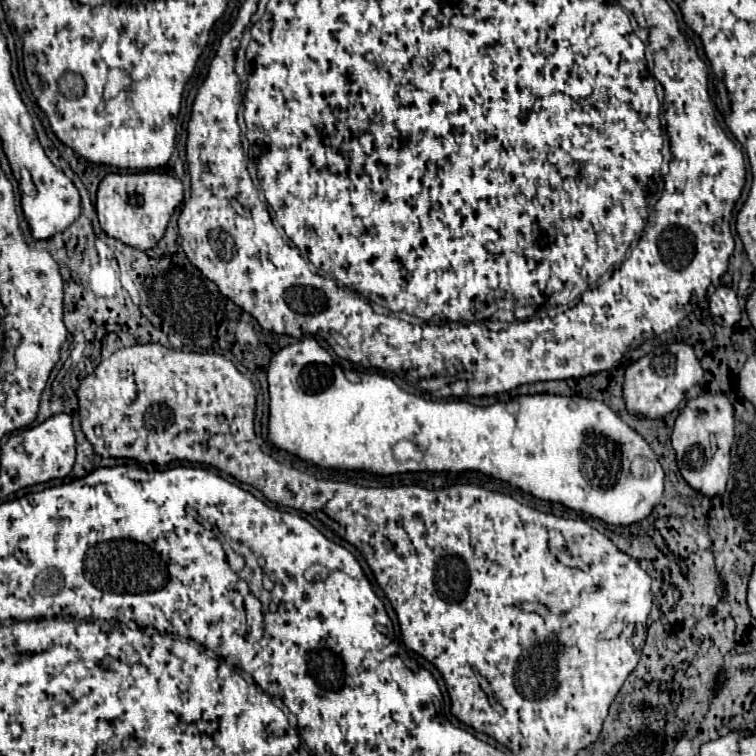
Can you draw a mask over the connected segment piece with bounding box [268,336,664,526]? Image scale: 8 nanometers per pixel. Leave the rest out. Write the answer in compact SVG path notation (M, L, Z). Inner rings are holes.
M304 337L301 340L295 341L278 350L270 364L268 364L268 394L270 394L270 418L268 418L268 440L302 458L302 460L308 460L316 466L322 466L322 468L332 468L332 470L366 470L370 474L378 474L378 476L390 476L390 474L402 474L402 472L416 472L416 470L432 470L432 472L464 472L464 470L472 470L472 472L482 472L486 476L492 476L492 478L498 478L498 480L504 480L540 500L550 500L550 502L558 502L558 504L564 504L566 508L572 508L576 512L584 512L584 514L590 514L594 518L600 518L604 520L606 524L612 524L612 526L632 526L632 524L638 524L640 520L644 520L646 516L652 514L654 506L660 502L662 498L662 492L664 492L664 472L662 472L662 466L658 464L658 458L656 454L652 452L652 448L648 446L648 442L636 434L626 422L622 422L620 416L616 416L604 402L596 402L596 400L588 400L588 398L578 398L578 396L550 396L550 394L534 394L534 396L518 396L510 402L498 402L498 404L492 404L492 406L474 406L470 402L464 402L464 400L424 400L420 396L414 396L414 394L408 394L404 390L400 390L392 378L388 376L382 376L382 374L360 374L360 382L350 382L342 368L332 360L332 356L314 340L314 337ZM400 440L410 440L412 444L416 444L416 448L424 454L424 460L418 464L418 462L396 462L392 460L392 448L396 446L396 442Z

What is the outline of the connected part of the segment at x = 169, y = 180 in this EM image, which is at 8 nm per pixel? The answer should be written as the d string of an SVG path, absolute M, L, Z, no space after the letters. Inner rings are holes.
M138 172L138 174L108 174L102 178L96 194L96 212L100 228L136 250L154 248L166 232L168 220L176 206L184 198L184 188L178 178L158 172Z

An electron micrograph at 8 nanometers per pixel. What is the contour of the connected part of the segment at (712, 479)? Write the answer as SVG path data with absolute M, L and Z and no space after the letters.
M702 394L686 404L676 418L672 448L682 478L700 494L712 498L726 490L730 470L730 446L734 440L734 408L724 394Z

